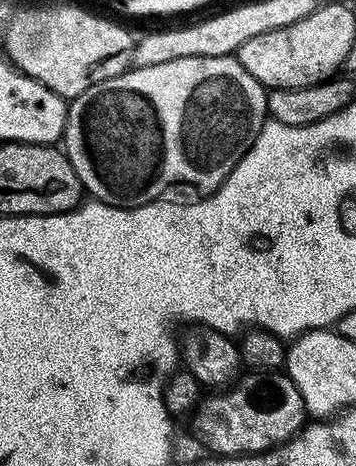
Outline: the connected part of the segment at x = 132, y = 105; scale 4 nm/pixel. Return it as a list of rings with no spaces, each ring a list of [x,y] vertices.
[[[236,56],[228,57],[188,57],[187,59],[171,59],[171,63],[159,63],[158,65],[142,65],[140,67],[130,67],[123,75],[107,79],[87,91],[83,95],[72,98],[68,102],[69,114],[65,124],[65,135],[63,138],[63,148],[71,167],[75,167],[75,175],[81,181],[82,190],[90,198],[102,201],[108,205],[114,205],[120,209],[134,209],[140,205],[149,205],[151,202],[164,198],[168,189],[173,189],[176,185],[190,185],[193,189],[198,189],[198,194],[209,195],[214,189],[220,187],[231,175],[231,171],[247,155],[247,151],[255,143],[259,131],[264,127],[267,114],[267,89],[261,85],[243,63],[239,63]]]

